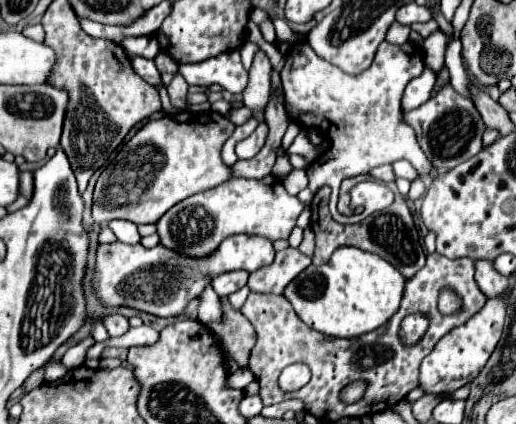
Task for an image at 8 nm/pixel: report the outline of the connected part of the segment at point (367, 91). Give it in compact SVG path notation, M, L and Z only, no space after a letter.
M308 42L294 44L286 54L286 64L280 76L290 116L294 120L300 118L326 120L326 124L304 124L304 126L316 128L324 138L336 142L336 146L328 148L328 154L320 154L308 168L310 170L308 188L312 190L312 194L318 192L322 186L330 186L329 212L336 222L359 223L375 212L382 212L394 202L394 194L384 184L376 180L364 180L350 190L352 204L364 206L363 213L344 216L338 212L336 205L338 188L344 178L368 174L372 168L380 164L390 164L394 160L408 160L418 170L418 176L424 176L434 168L432 162L422 152L412 128L408 128L400 120L402 92L408 80L420 74L422 66L424 66L422 50L418 46L412 46L410 42L402 46L382 42L378 46L372 66L368 68L368 72L362 72L360 76L348 76L344 72L338 72L336 66L318 58L308 46Z

